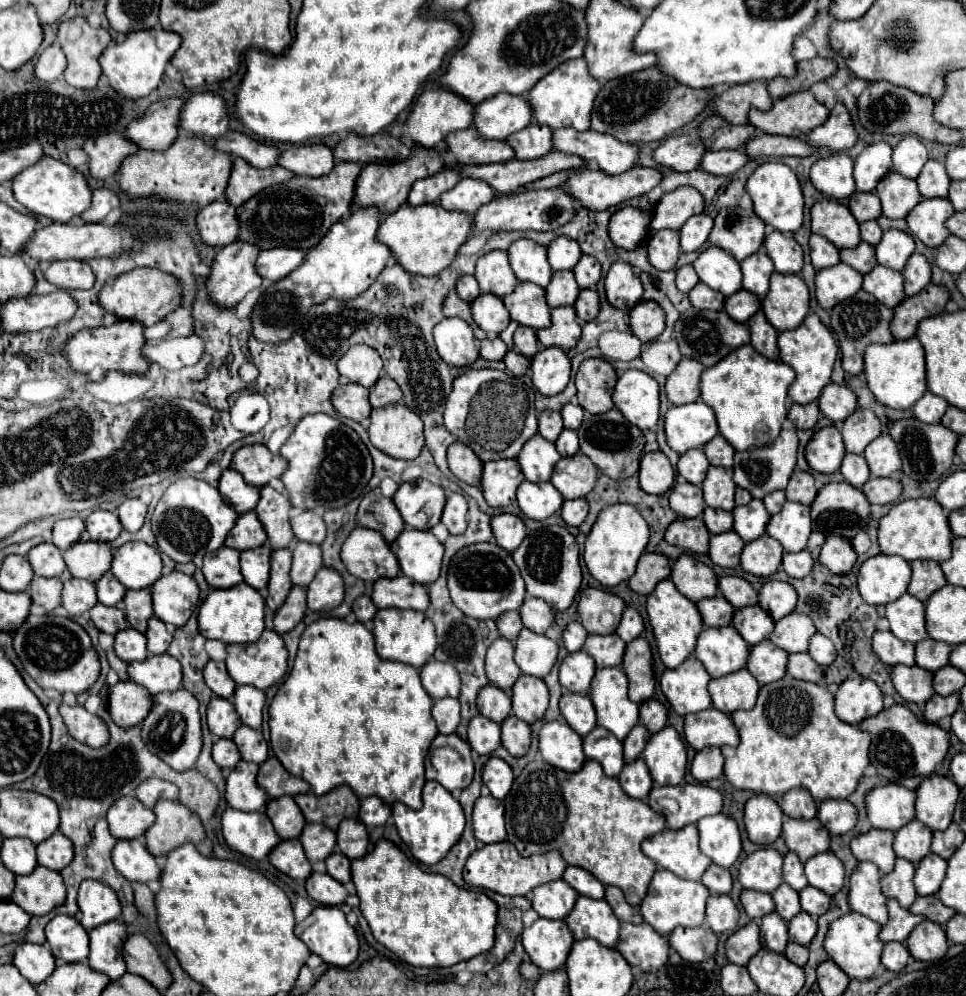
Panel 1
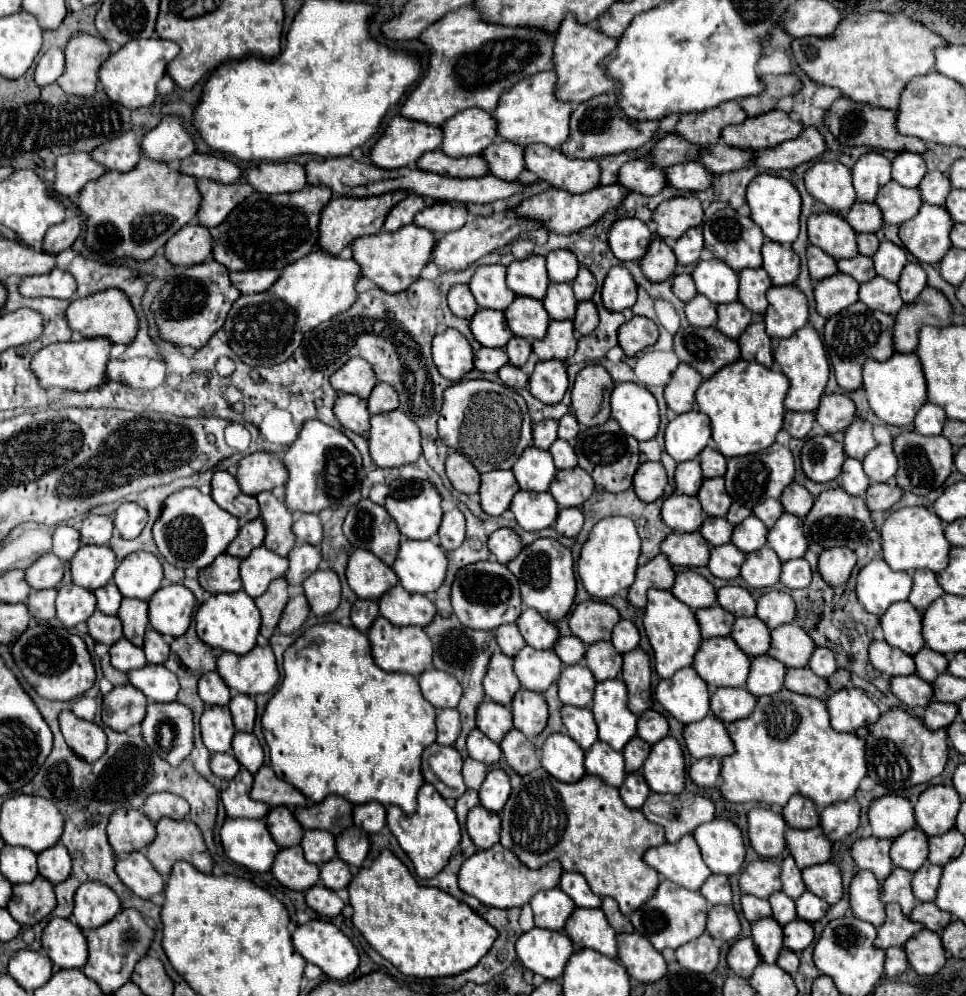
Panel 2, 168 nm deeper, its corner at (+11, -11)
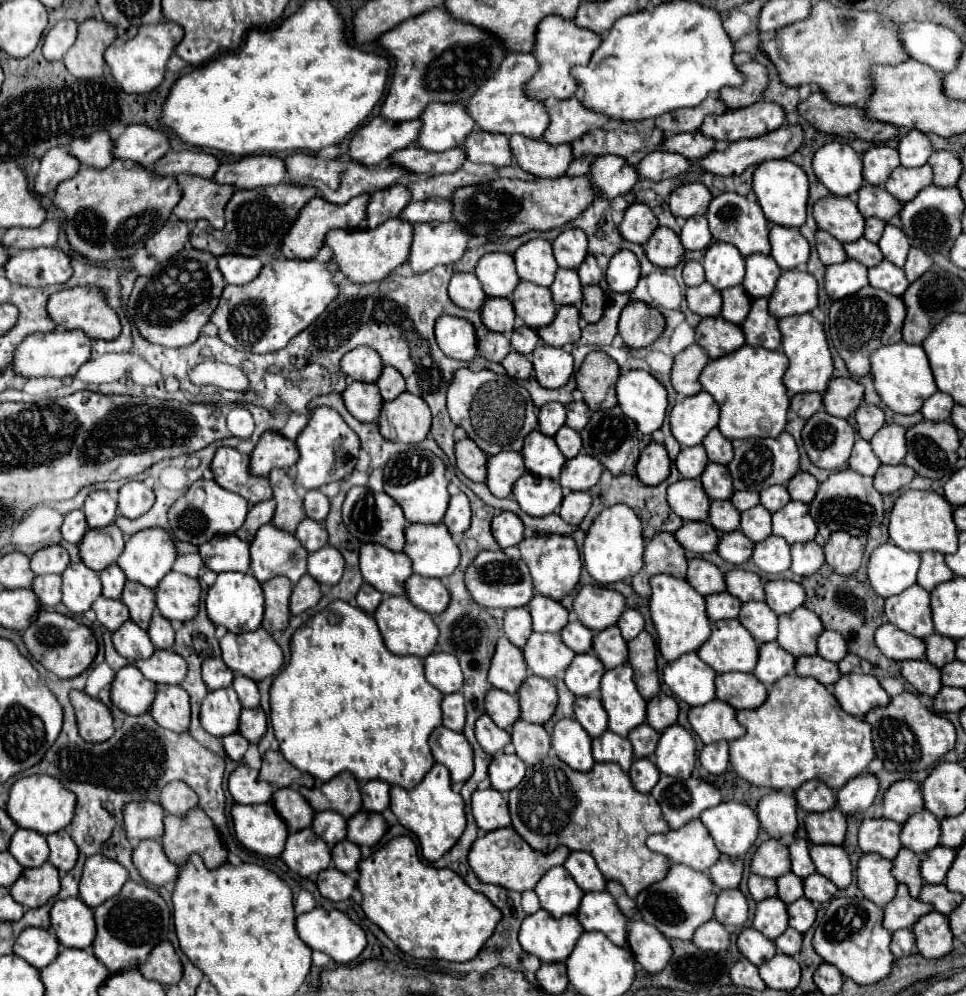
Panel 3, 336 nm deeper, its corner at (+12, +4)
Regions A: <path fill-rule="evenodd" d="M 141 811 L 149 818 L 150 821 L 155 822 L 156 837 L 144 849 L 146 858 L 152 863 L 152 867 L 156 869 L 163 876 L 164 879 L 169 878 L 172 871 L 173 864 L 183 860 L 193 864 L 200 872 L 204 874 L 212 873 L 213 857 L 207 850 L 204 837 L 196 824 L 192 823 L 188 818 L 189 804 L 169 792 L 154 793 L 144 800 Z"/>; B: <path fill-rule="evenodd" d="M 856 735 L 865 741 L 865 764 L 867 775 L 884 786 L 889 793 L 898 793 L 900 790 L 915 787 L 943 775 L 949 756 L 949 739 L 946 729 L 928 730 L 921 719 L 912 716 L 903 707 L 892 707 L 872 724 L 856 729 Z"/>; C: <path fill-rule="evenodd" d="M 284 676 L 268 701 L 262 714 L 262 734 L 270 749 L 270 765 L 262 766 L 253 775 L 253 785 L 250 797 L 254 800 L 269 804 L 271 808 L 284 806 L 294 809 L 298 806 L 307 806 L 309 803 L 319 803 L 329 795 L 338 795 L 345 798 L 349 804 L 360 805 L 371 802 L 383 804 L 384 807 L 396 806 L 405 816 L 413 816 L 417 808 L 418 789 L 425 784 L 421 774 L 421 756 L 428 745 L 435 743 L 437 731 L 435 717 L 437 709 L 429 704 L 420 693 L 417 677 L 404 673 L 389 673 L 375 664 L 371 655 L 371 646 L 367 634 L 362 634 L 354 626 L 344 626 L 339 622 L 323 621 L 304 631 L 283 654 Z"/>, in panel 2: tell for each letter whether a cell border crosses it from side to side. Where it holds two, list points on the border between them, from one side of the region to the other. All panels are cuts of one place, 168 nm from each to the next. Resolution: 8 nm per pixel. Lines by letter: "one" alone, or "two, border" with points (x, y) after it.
A: two, border (187, 818), (178, 819), (165, 816), (160, 817), (155, 823)
B: one
C: two, border (270, 764), (271, 770), (277, 776), (295, 787), (309, 802)

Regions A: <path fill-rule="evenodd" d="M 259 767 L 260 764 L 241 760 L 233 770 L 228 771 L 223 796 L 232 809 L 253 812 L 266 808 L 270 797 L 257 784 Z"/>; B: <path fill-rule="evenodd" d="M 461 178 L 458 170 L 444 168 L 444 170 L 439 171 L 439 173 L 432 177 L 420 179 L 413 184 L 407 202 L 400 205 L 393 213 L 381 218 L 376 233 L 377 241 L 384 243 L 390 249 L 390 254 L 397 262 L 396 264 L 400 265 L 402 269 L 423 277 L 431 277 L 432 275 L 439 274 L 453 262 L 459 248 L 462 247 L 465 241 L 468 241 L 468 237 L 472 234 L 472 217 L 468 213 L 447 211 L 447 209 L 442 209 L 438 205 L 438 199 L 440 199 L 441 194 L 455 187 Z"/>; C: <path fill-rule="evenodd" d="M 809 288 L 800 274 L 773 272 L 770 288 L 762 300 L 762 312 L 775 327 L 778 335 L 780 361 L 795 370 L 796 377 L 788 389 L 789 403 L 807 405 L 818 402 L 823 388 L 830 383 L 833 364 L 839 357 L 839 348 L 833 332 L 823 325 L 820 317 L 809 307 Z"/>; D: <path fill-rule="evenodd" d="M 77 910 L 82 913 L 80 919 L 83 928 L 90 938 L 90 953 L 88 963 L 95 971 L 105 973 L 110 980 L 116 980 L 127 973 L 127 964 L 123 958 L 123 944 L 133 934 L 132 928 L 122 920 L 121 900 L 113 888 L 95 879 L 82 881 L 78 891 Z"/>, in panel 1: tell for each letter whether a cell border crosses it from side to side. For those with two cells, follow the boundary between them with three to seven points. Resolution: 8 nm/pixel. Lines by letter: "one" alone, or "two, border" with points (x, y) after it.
A: one
B: two, border (407, 201), (410, 206), (437, 202)
C: two, border (811, 311), (795, 328), (780, 332)
D: two, border (120, 917), (102, 922), (88, 932)

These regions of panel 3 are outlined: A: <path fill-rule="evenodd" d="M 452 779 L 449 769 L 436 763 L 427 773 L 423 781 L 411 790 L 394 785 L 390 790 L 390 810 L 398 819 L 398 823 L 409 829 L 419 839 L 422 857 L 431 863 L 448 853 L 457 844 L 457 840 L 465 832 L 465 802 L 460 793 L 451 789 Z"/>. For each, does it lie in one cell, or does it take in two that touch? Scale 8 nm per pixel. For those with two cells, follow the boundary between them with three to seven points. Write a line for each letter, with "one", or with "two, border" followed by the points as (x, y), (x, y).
A: one

